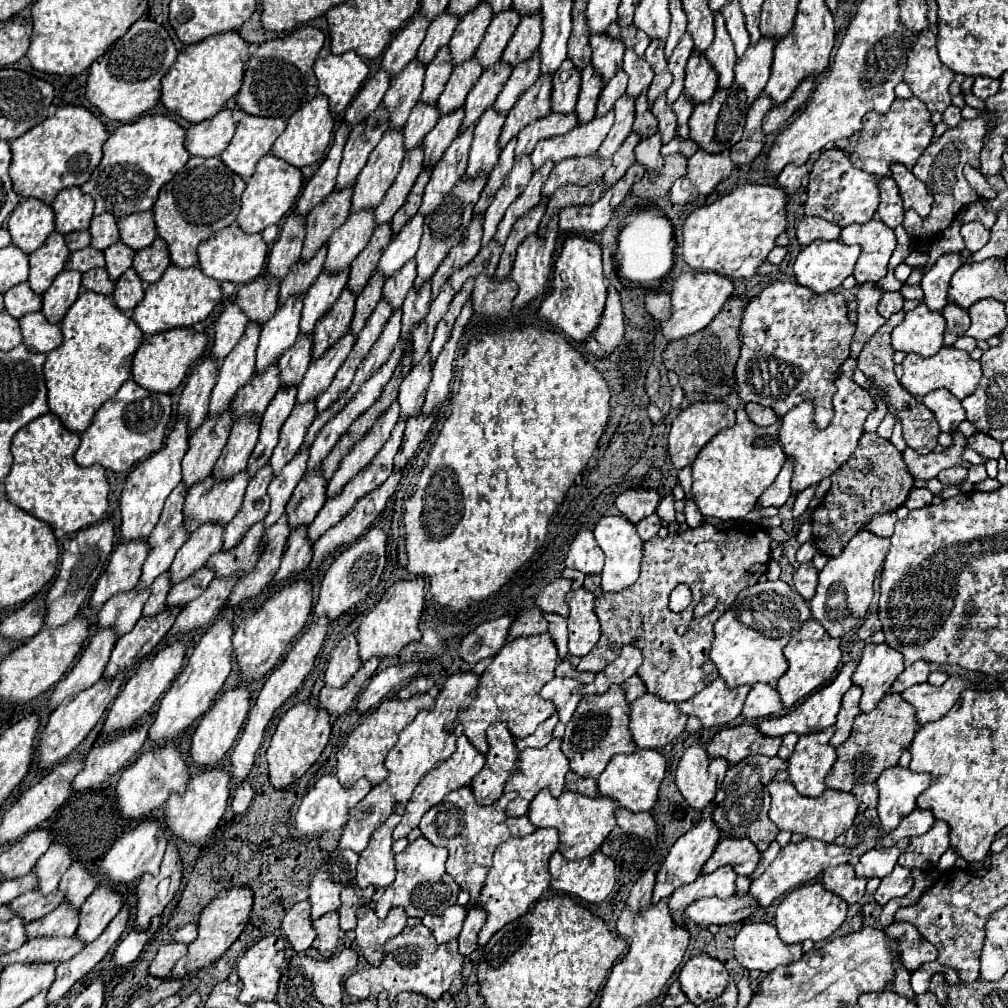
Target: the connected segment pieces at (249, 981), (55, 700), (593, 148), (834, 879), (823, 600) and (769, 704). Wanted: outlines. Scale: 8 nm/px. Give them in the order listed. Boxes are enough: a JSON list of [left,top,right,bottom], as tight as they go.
[[238,935,284,1003],[48,629,116,711],[530,111,614,171],[824,865,866,905],[810,529,890,637],[742,683,784,719]]

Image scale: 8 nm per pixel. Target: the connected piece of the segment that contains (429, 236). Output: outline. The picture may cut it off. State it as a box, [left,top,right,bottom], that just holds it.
[414,177,486,289]

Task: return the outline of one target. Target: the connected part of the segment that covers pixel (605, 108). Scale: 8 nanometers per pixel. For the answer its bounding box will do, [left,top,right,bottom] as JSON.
[596,71,628,115]

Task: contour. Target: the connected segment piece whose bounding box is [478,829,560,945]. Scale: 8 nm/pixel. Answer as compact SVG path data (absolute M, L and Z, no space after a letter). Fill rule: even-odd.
M536 829L532 835L526 835L522 839L508 839L506 843L500 845L500 849L496 849L492 869L486 877L484 891L478 901L478 905L488 911L488 919L478 935L478 945L486 945L488 939L498 929L524 915L530 909L530 905L536 903L544 891L548 891L550 887L548 859L558 847L560 837L556 829Z

